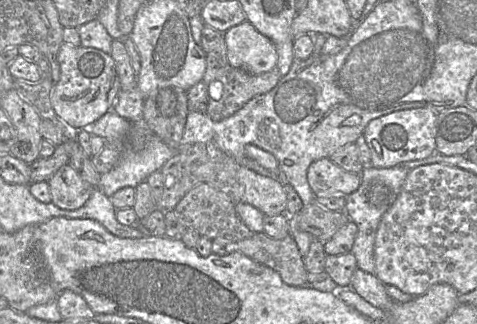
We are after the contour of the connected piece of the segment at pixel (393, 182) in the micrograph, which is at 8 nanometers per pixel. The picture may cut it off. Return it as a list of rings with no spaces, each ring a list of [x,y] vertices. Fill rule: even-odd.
[[[399,164],[391,168],[376,168],[364,166],[360,173],[361,184],[359,188],[346,196],[345,213],[358,227],[351,254],[357,261],[360,270],[375,275],[375,239],[381,219],[396,201],[406,181],[409,170]]]

